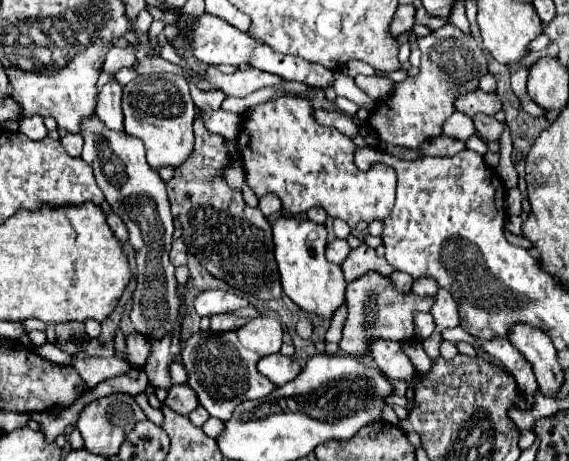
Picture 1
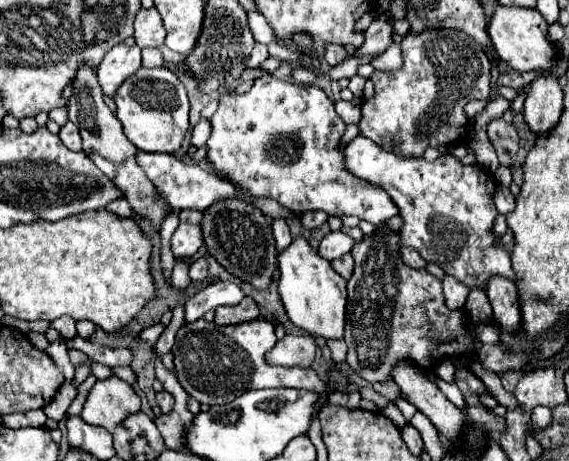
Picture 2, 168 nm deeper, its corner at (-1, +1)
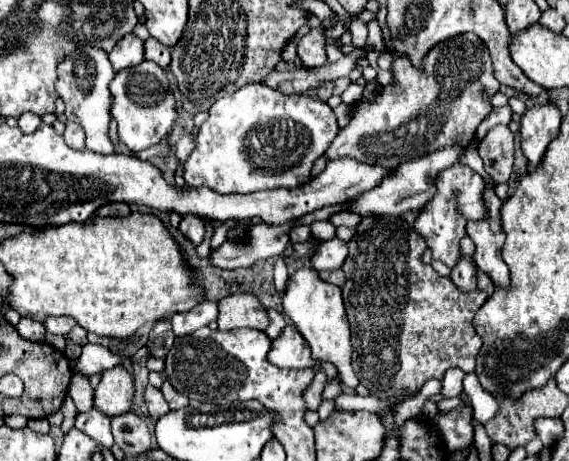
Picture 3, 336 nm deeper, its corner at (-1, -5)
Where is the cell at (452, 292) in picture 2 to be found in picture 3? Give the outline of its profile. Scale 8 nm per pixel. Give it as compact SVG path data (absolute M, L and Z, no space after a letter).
M461 256L457 260L457 266L451 272L451 278L465 292L477 288L477 266L475 266L475 262L471 258Z

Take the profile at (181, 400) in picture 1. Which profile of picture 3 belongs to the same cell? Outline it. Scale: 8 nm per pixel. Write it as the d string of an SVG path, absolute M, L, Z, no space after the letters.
M147 386L145 388L145 404L147 404L147 410L151 414L151 418L161 418L161 414L167 414L169 412L169 406L161 394L161 390L153 388L153 386Z

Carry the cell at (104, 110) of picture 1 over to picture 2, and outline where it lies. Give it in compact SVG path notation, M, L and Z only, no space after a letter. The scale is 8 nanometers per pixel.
M117 44L111 52L105 54L103 62L97 66L97 76L105 96L113 98L117 88L125 78L133 76L141 68L141 48Z

